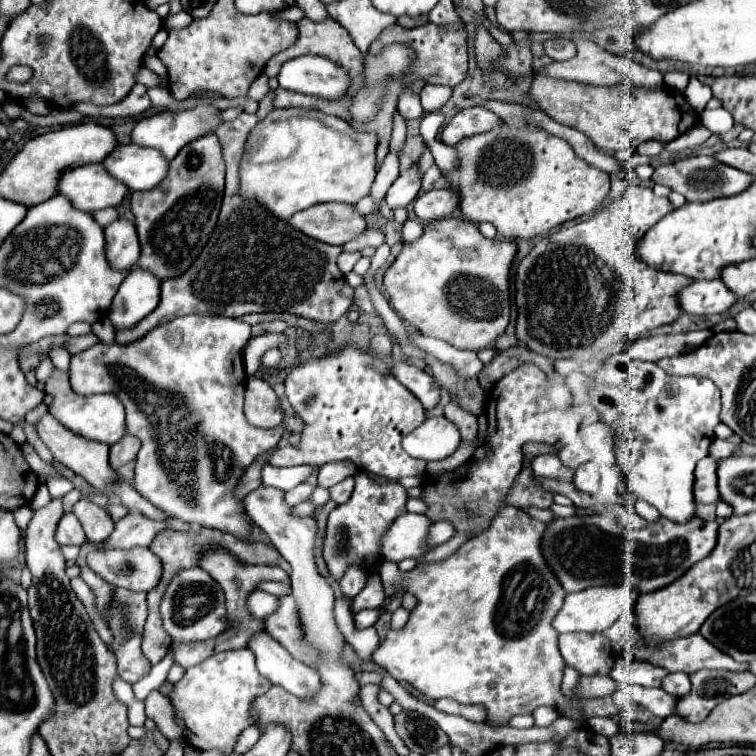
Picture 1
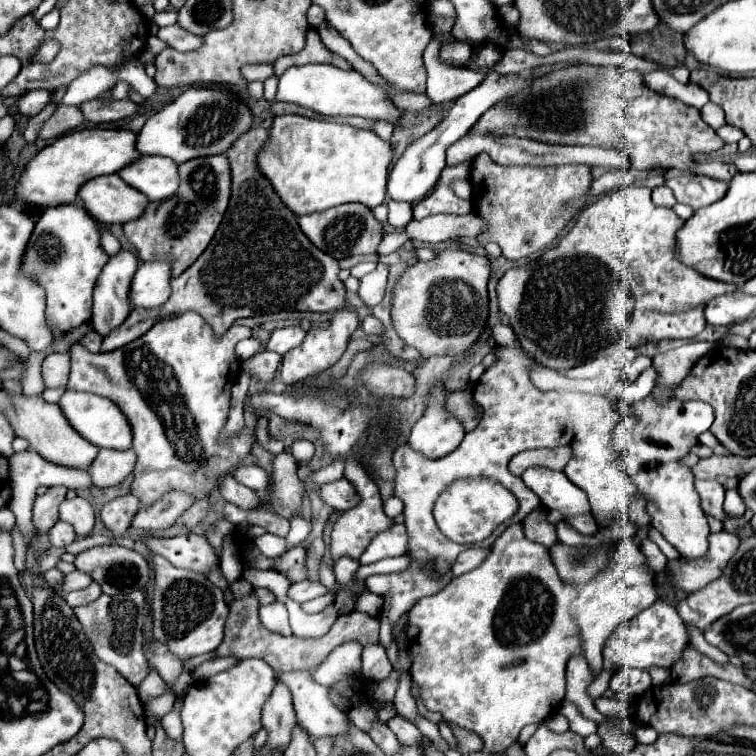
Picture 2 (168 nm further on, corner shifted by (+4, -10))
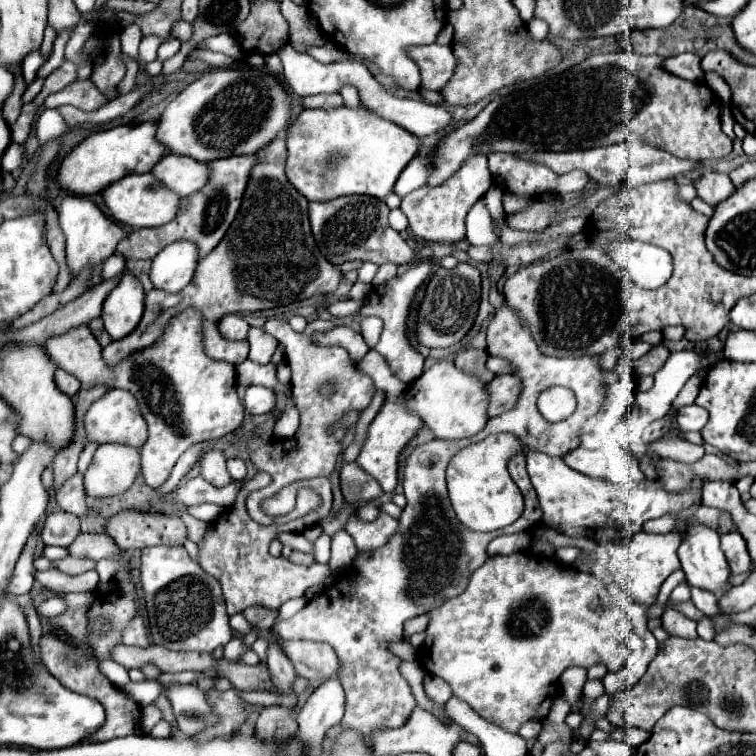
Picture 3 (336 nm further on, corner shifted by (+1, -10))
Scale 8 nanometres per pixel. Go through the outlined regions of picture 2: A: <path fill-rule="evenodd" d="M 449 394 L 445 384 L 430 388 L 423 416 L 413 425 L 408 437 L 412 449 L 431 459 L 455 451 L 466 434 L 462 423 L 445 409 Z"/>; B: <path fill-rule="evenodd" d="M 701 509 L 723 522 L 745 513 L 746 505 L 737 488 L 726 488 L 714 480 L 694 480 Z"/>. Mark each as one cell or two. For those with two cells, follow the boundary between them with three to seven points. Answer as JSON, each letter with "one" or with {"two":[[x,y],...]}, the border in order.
{"A":"one","B":{"two":[[727,489],[723,500],[723,508],[732,517]]}}

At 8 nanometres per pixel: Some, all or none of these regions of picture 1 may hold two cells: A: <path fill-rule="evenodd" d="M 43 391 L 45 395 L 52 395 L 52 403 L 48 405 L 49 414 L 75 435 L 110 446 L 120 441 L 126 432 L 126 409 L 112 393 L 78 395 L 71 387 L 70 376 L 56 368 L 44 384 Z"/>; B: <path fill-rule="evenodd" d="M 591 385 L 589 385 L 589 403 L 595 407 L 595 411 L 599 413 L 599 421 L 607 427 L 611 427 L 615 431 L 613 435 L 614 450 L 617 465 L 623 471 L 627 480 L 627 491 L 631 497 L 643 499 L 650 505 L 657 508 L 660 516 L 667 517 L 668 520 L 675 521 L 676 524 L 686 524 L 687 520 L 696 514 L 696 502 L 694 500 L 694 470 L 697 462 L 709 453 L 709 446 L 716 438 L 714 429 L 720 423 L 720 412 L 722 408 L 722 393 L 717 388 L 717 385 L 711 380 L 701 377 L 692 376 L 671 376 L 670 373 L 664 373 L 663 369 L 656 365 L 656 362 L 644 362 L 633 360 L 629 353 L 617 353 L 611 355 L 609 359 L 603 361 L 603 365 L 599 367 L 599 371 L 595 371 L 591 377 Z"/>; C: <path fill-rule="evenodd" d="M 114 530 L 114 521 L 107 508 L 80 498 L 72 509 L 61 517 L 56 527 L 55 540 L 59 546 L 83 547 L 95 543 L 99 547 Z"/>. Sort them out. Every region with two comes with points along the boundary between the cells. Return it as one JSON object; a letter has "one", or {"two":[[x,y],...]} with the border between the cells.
{"A":"one","B":"one","C":{"two":[[72,511],[83,529],[87,543]]}}

